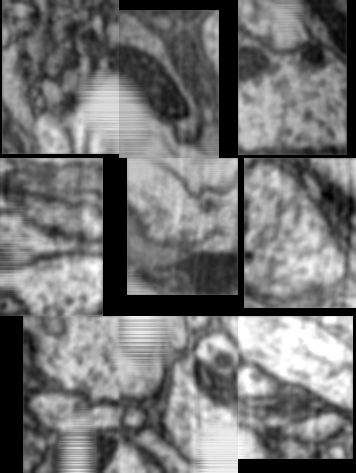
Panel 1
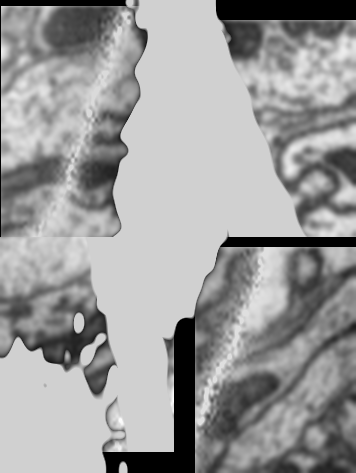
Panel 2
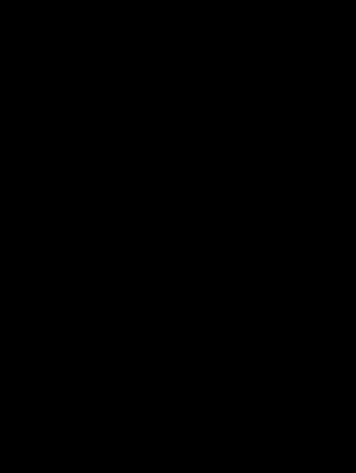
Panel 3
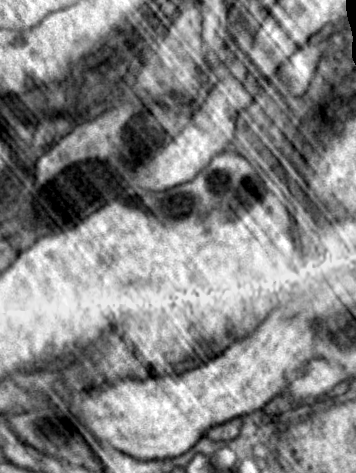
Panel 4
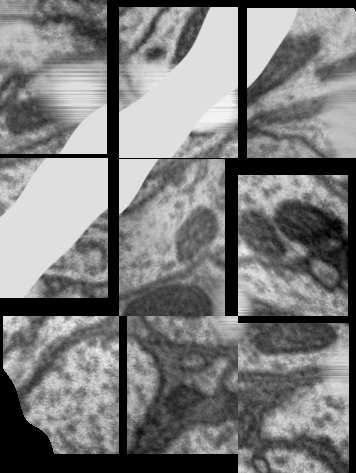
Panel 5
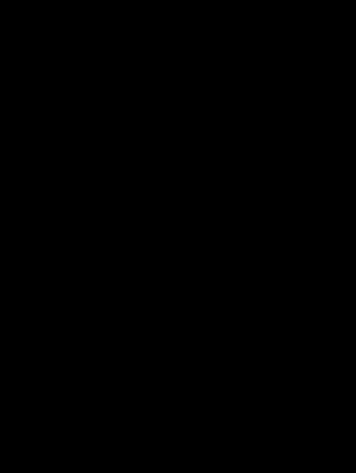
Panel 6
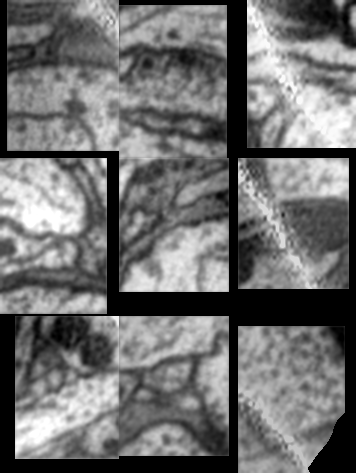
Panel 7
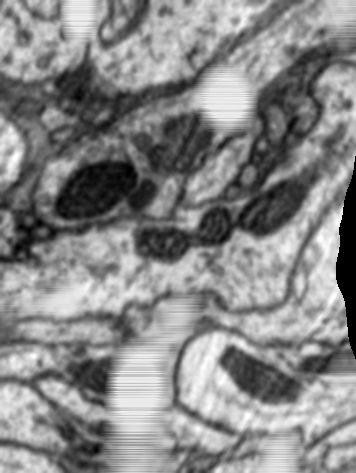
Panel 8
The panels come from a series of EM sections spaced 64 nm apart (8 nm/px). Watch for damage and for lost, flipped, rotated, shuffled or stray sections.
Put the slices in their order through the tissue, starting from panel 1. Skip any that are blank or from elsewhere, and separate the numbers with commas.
1, 4, 7, 2, 5, 8

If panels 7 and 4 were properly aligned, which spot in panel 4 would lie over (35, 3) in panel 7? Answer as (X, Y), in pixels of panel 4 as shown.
(106, 111)

